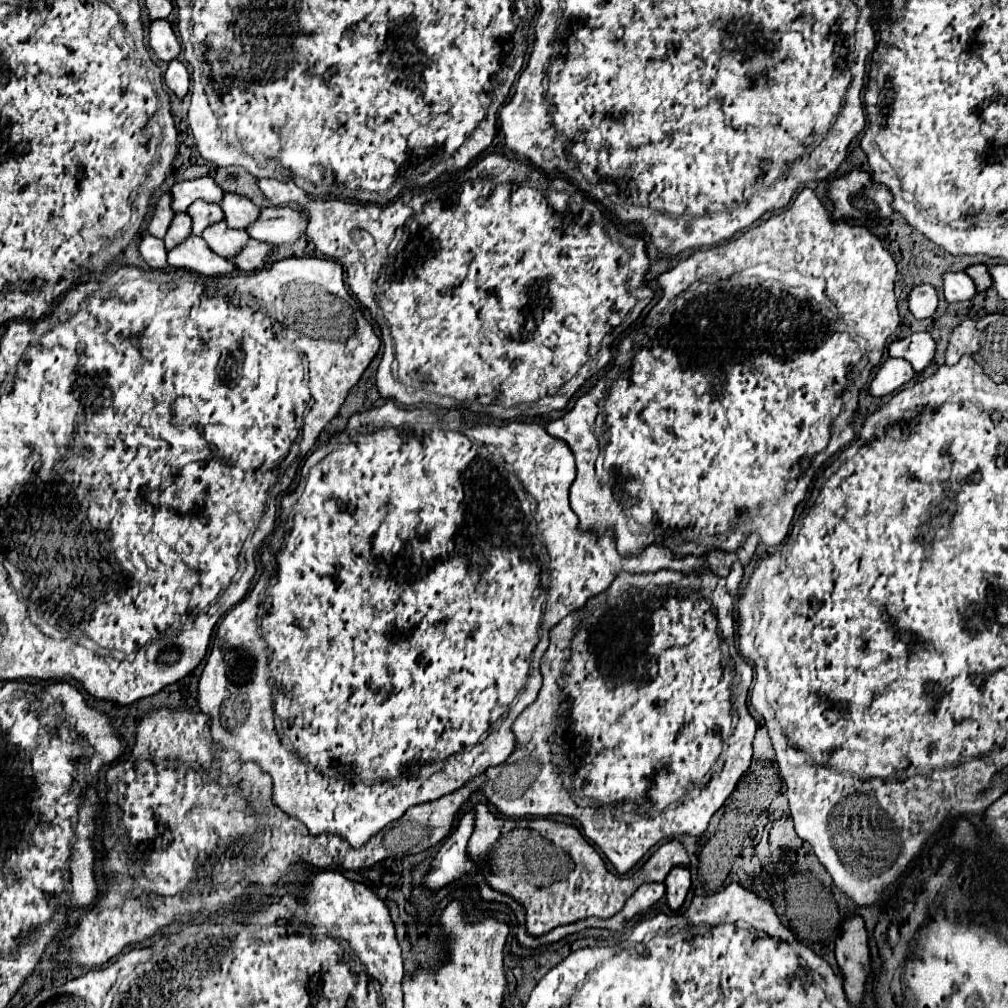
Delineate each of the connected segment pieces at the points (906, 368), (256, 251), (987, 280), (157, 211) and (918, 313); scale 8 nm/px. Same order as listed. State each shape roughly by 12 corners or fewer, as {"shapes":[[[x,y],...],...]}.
{"shapes":[[[887,359],[875,373],[869,393],[889,395],[911,381],[905,359]],[[249,239],[229,261],[239,271],[265,265],[273,245]],[[971,265],[965,273],[973,279],[977,291],[991,287],[985,265]],[[159,191],[147,231],[163,237],[171,225],[171,195]],[[931,285],[909,291],[907,303],[915,319],[927,319],[937,309]]]}

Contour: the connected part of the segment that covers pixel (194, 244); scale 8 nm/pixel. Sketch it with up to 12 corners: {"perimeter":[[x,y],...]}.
{"perimeter":[[189,235],[167,253],[173,267],[205,277],[235,271],[225,257],[215,255],[203,237]]}

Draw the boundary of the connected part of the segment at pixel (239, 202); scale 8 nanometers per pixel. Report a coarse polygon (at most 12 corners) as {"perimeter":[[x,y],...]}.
{"perimeter":[[223,193],[225,223],[245,229],[259,215],[253,201],[235,193]]}

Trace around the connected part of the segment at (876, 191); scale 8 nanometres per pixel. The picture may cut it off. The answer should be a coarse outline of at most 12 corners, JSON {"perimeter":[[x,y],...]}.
{"perimeter":[[861,169],[829,181],[835,219],[889,217],[893,197]]}

